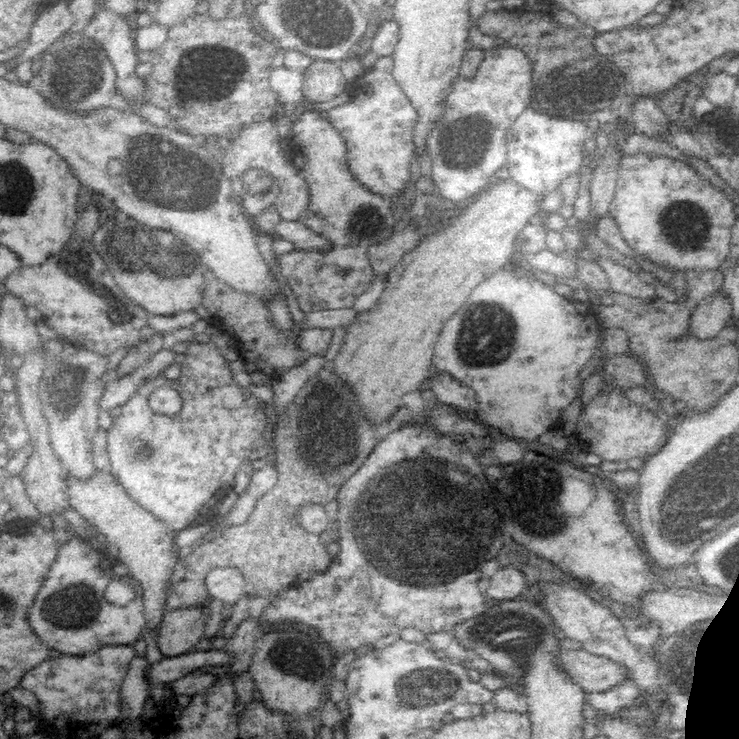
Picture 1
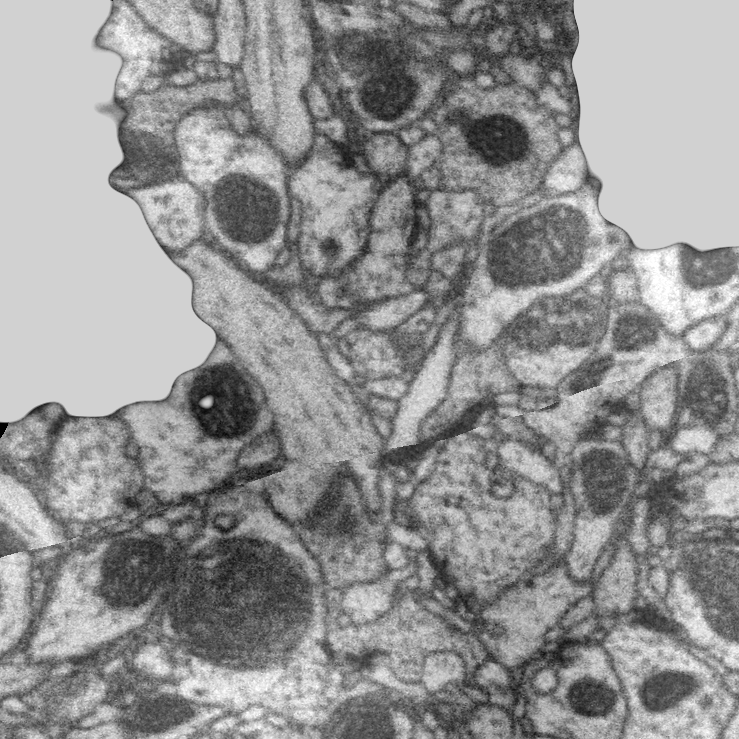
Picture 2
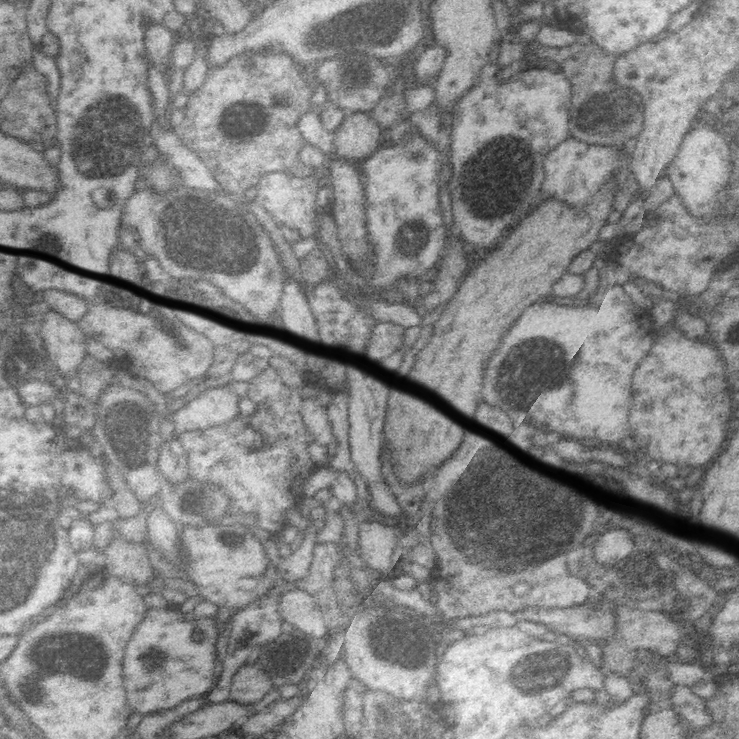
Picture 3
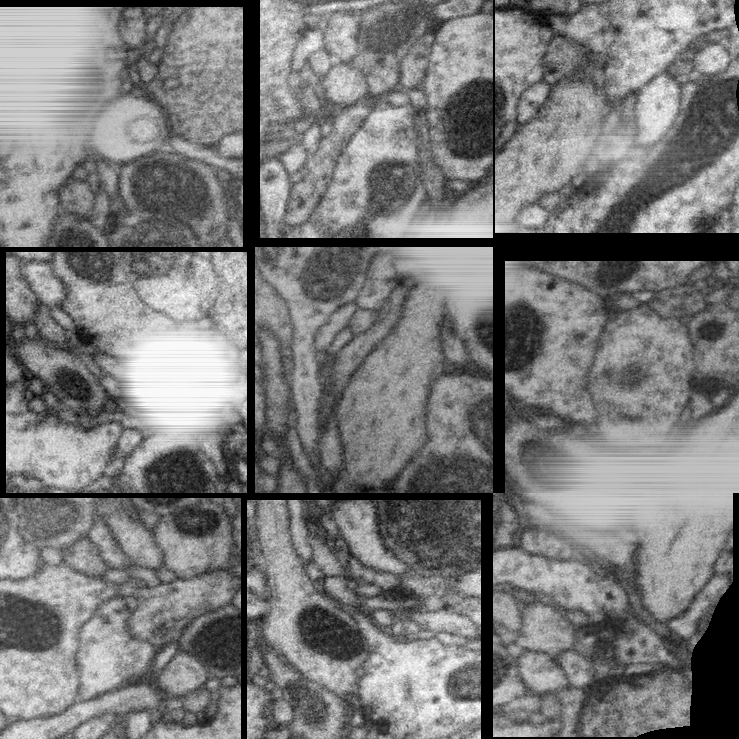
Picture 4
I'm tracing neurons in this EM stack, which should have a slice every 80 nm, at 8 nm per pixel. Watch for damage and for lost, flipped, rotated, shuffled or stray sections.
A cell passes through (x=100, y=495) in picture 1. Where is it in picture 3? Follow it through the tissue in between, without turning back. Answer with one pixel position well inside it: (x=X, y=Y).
(x=229, y=564)

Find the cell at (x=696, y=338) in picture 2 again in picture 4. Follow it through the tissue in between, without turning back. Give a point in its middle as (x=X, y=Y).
(x=49, y=288)

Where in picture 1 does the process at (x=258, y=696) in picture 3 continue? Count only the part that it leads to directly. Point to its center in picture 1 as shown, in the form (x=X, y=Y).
(x=181, y=631)

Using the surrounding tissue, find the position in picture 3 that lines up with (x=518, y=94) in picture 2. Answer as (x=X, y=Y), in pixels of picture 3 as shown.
(x=219, y=81)

